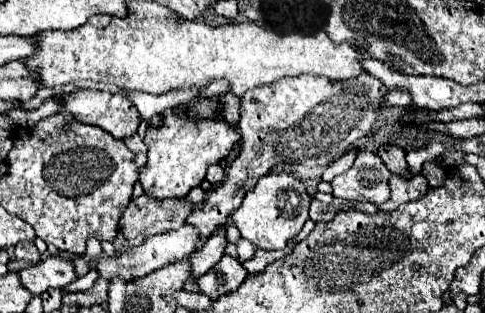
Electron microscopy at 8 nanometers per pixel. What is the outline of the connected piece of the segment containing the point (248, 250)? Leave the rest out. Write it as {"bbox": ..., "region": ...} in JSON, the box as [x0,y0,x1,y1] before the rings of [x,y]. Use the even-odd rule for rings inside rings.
{"bbox":[237,239,257,263],"region":[[[239,239],[239,243],[237,243],[237,251],[239,251],[239,261],[245,263],[245,261],[249,261],[249,259],[255,257],[257,247],[255,247],[253,243],[247,243],[245,239]]]}

